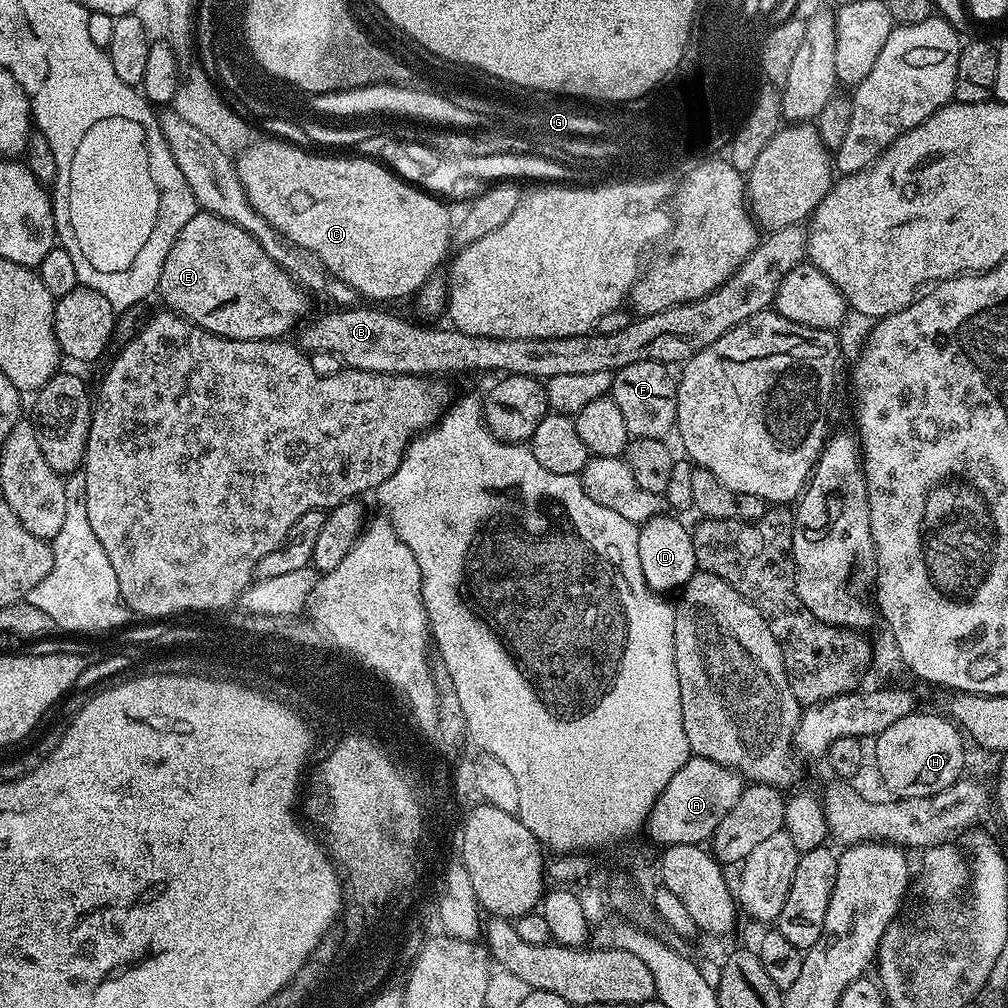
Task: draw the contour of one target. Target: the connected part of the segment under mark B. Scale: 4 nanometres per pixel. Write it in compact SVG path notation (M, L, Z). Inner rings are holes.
M801 225L768 232L750 258L746 258L718 290L658 314L633 318L630 326L618 330L618 334L593 330L586 336L570 338L482 338L451 326L423 328L387 312L384 306L344 306L332 310L336 312L313 315L299 329L298 343L309 354L338 354L341 365L349 368L395 376L410 374L440 378L445 375L443 372L500 372L496 374L535 376L546 382L558 378L558 374L591 374L597 370L615 374L620 368L634 366L634 362L679 365L698 354L698 350L710 346L710 342L718 342L718 338L722 338L726 330L738 326L738 322L746 322L746 318L765 311L775 301L776 287L782 278L790 274L794 266L805 263L807 247L808 237Z

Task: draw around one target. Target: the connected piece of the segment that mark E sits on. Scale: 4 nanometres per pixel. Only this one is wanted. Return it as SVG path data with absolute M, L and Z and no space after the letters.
M201 210L175 238L159 274L157 293L169 311L231 340L281 339L309 315L309 293L266 254L251 234Z

